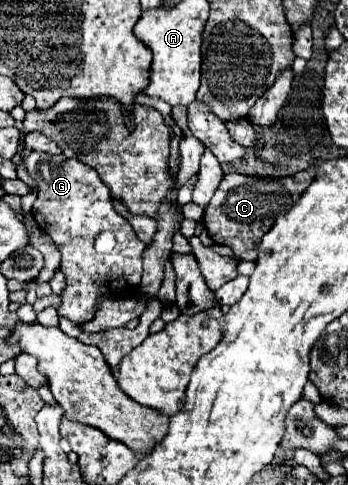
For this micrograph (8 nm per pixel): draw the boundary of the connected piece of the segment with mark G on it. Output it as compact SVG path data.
M31 152L23 158L23 166L39 186L33 218L63 254L61 272L65 274L67 286L57 312L77 326L83 326L93 320L99 294L113 297L139 284L143 242L137 238L129 220L115 212L109 188L91 166L75 158L65 158L63 154L51 156L45 152Z

